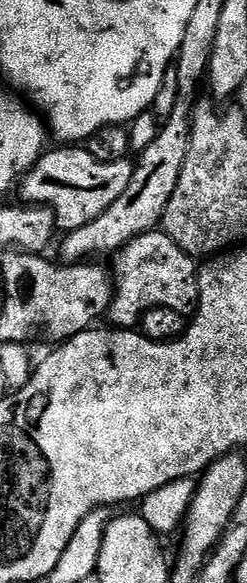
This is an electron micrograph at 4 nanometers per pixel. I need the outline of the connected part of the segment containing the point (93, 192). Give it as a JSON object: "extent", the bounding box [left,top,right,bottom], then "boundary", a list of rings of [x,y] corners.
{"extent":[20,146,134,233],"boundary":[[[82,146],[54,147],[43,152],[30,171],[22,177],[20,189],[27,205],[51,208],[55,225],[63,233],[75,232],[80,230],[80,226],[88,226],[100,218],[100,214],[104,214],[104,210],[108,210],[108,206],[112,206],[112,202],[116,202],[124,190],[128,190],[134,164],[129,159],[96,162],[96,158],[92,158],[92,154],[88,154]]]}

